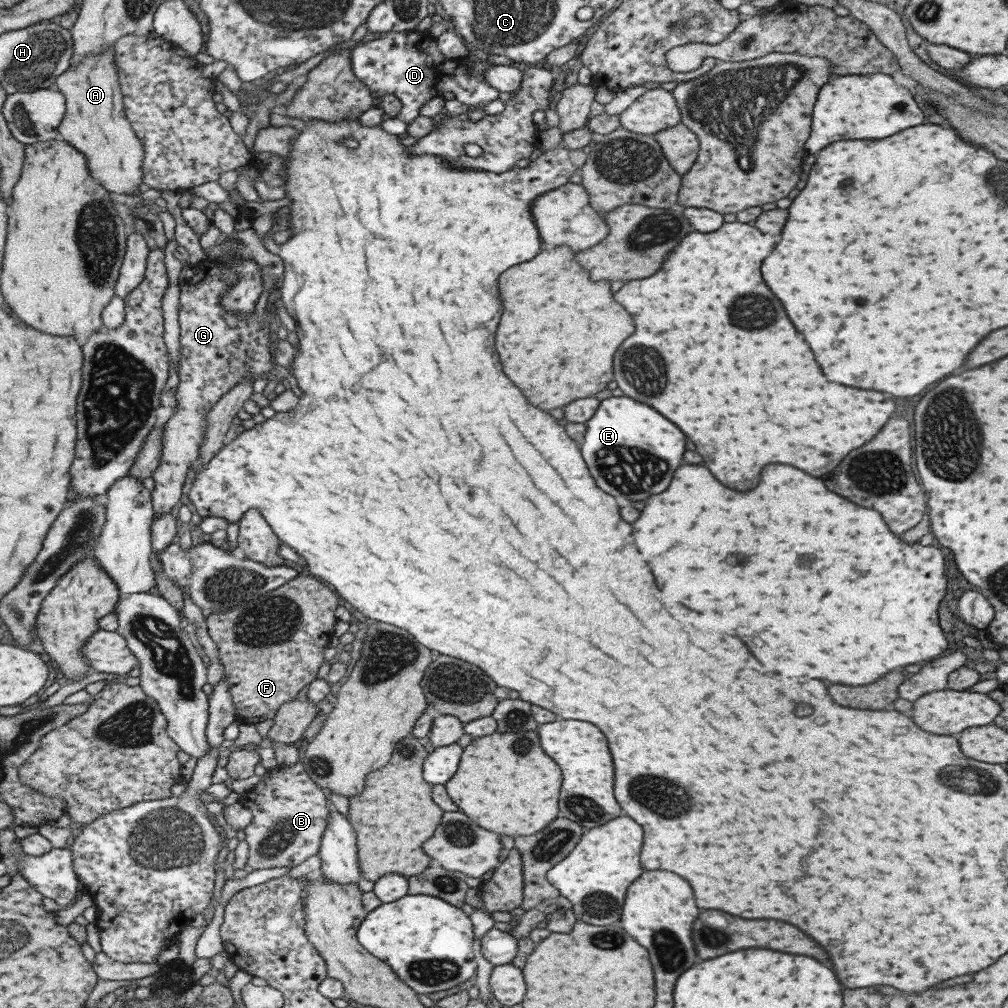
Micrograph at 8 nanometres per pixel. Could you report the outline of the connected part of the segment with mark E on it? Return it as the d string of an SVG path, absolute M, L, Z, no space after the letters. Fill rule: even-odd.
M612 396L599 401L595 412L584 425L585 434L578 451L595 484L613 498L639 502L651 494L657 494L667 488L673 470L681 464L685 436L653 408L628 396ZM635 434L643 434L643 462L651 462L651 468L641 466Z

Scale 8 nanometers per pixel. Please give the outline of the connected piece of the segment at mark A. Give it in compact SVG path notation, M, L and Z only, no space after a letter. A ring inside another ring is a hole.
M109 49L87 55L80 63L69 65L55 77L55 90L63 95L65 103L65 114L57 132L62 141L85 157L91 178L115 197L122 200L123 196L133 196L138 202L134 192L143 179L140 165L143 151L125 117L117 73L114 51Z

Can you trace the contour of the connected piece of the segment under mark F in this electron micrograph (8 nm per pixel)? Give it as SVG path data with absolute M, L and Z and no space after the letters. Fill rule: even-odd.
M297 575L282 586L267 592L253 601L223 613L211 613L204 618L207 633L217 647L219 661L226 676L226 687L235 707L239 722L255 725L273 719L276 710L292 700L298 690L315 679L315 673L323 663L323 652L331 638L335 608L342 601L324 582L311 575Z

